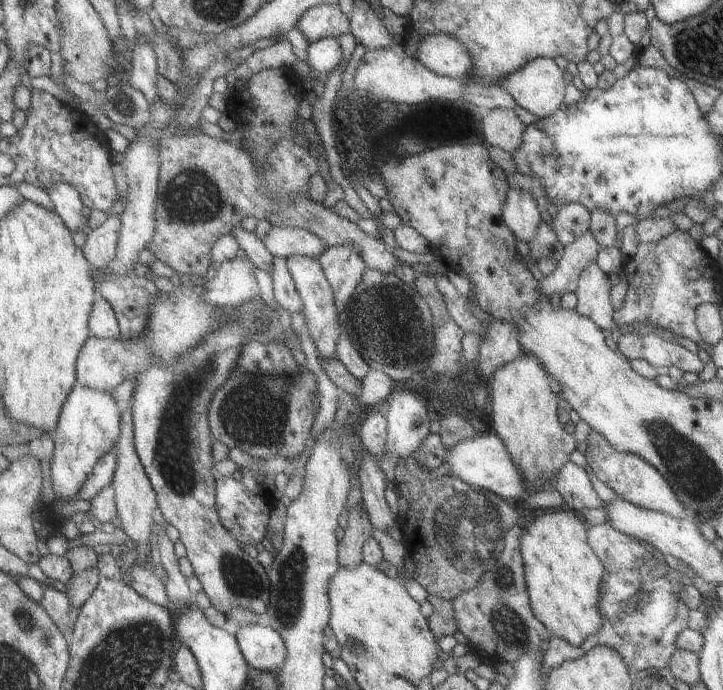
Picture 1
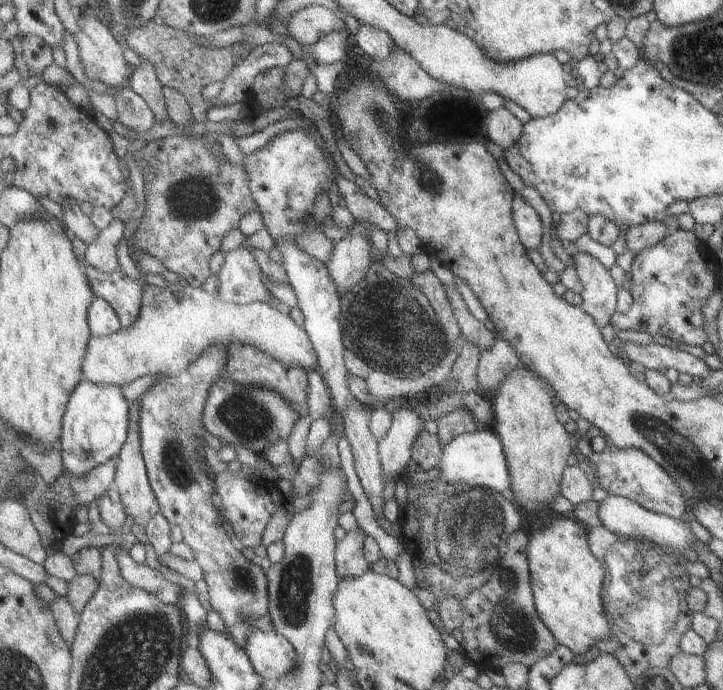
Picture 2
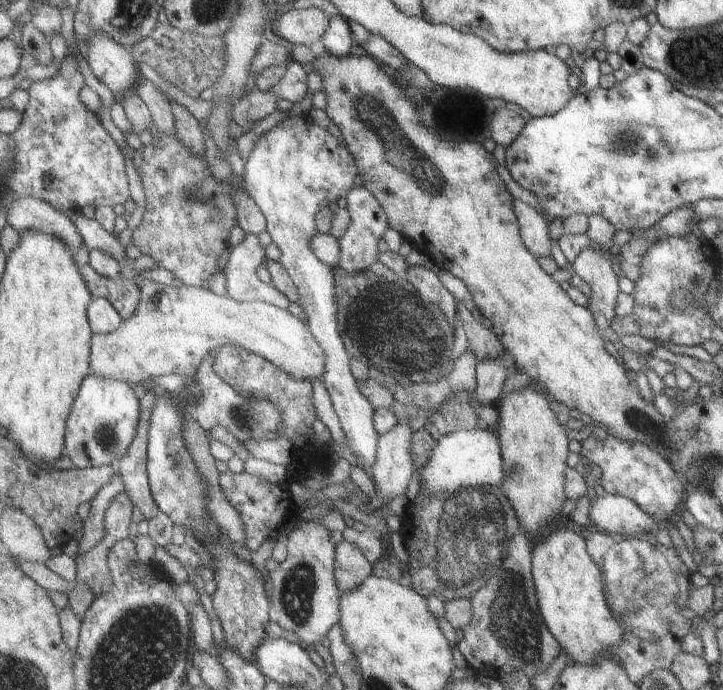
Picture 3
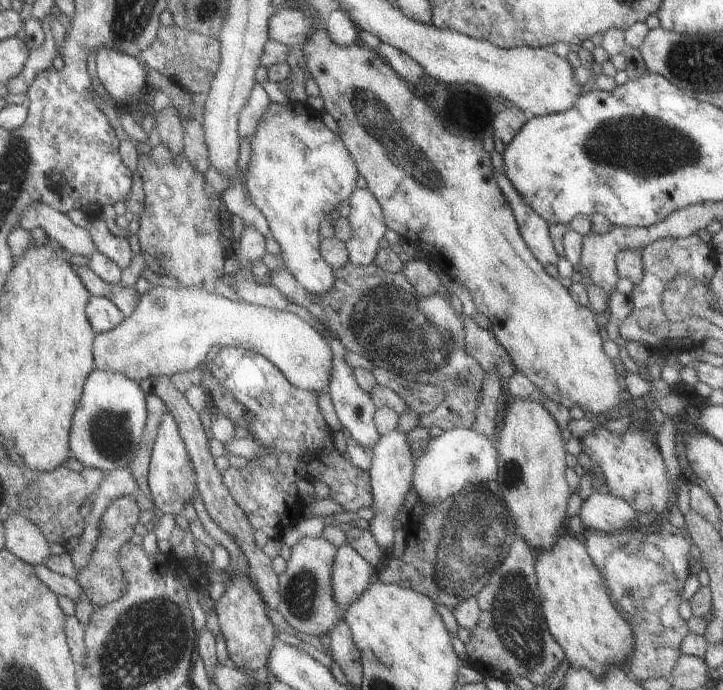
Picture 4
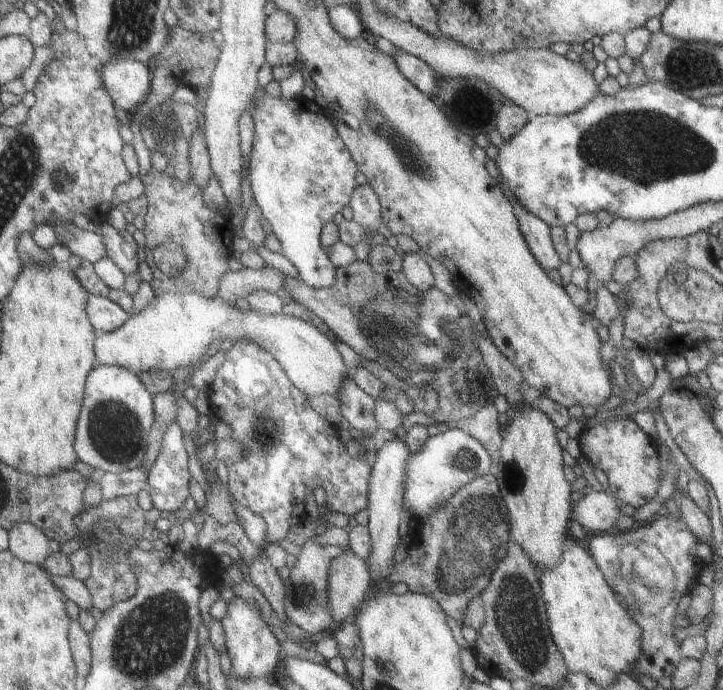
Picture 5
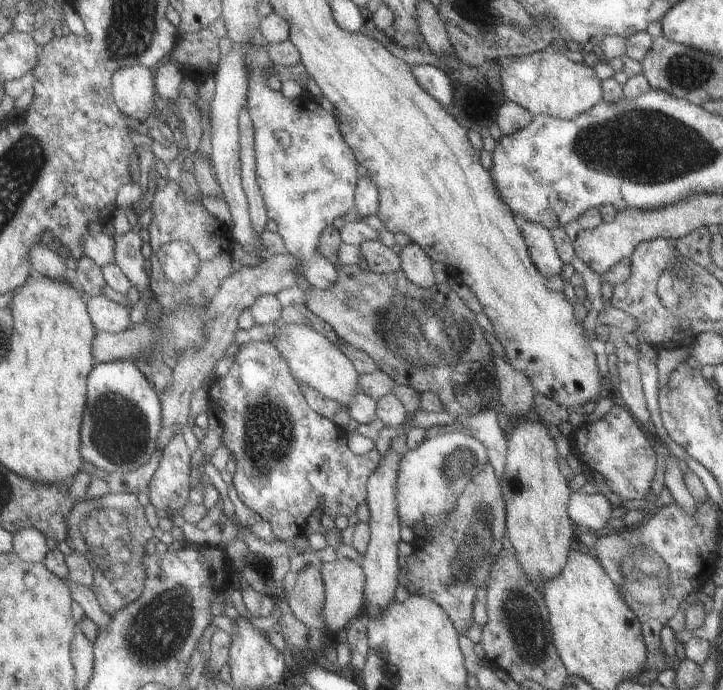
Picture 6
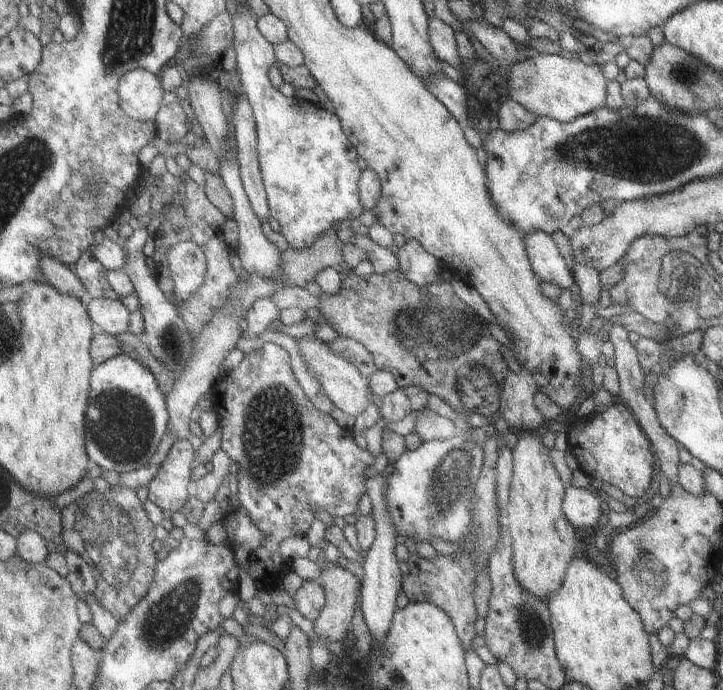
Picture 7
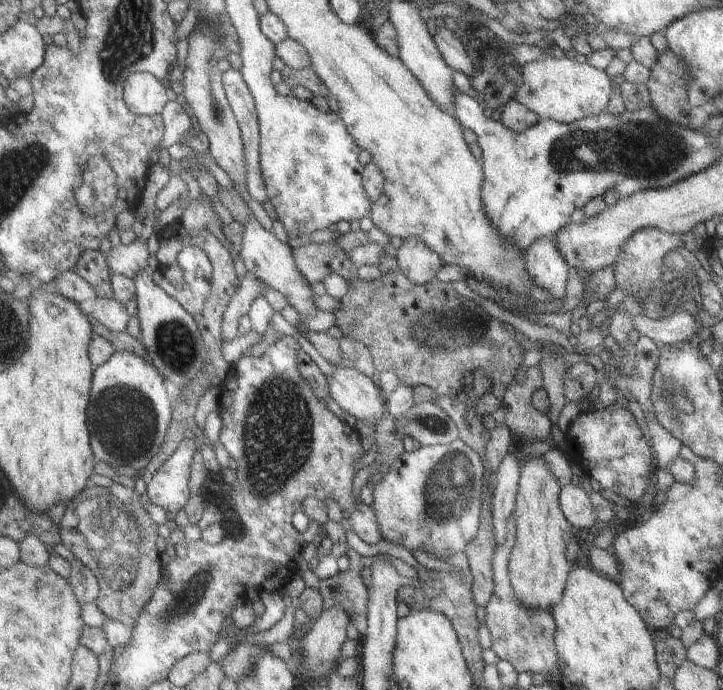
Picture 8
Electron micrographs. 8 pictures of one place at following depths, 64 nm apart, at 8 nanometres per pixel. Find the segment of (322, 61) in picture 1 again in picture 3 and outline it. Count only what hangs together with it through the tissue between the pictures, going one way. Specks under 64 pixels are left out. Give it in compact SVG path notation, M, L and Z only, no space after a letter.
M341 14L332 16L328 30L320 39L325 53L330 53L333 57L347 57L357 48L354 39L351 38L351 28L347 24L348 21Z

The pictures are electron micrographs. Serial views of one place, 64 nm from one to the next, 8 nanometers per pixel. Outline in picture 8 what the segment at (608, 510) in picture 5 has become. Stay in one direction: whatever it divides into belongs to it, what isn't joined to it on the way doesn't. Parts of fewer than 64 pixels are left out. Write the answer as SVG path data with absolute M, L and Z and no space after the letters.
M567 483L559 488L557 504L563 518L581 530L587 531L595 522L595 512L588 495L589 489L582 485L573 486Z

